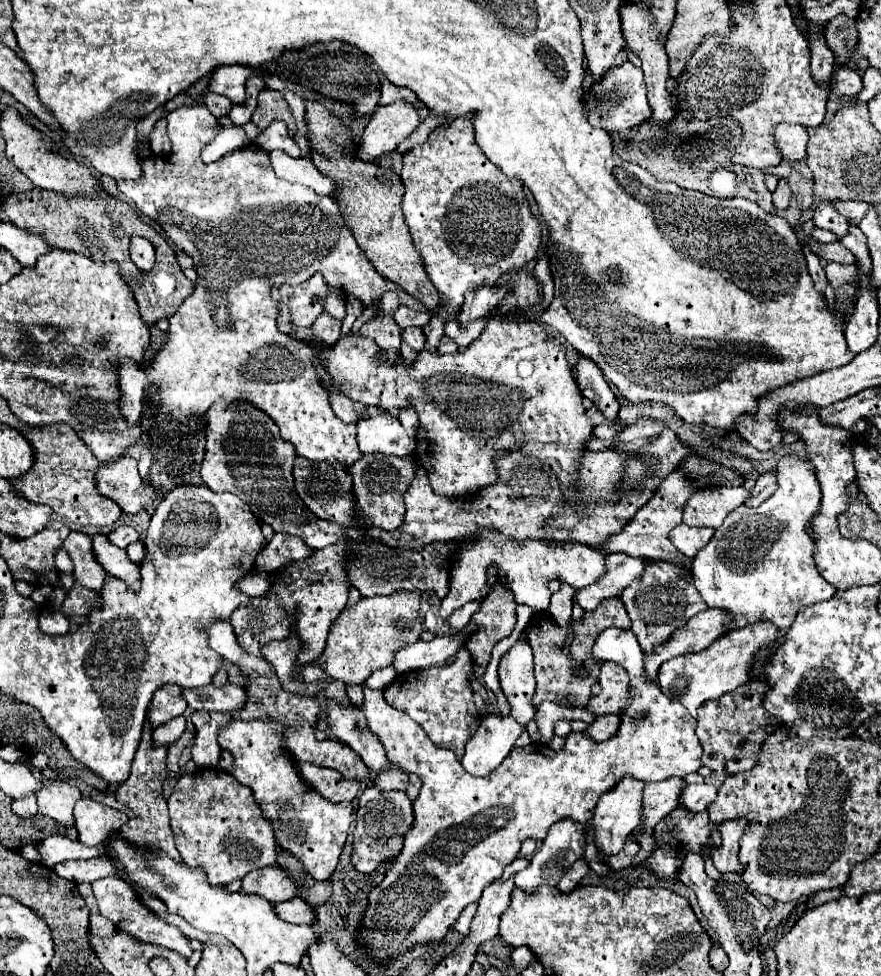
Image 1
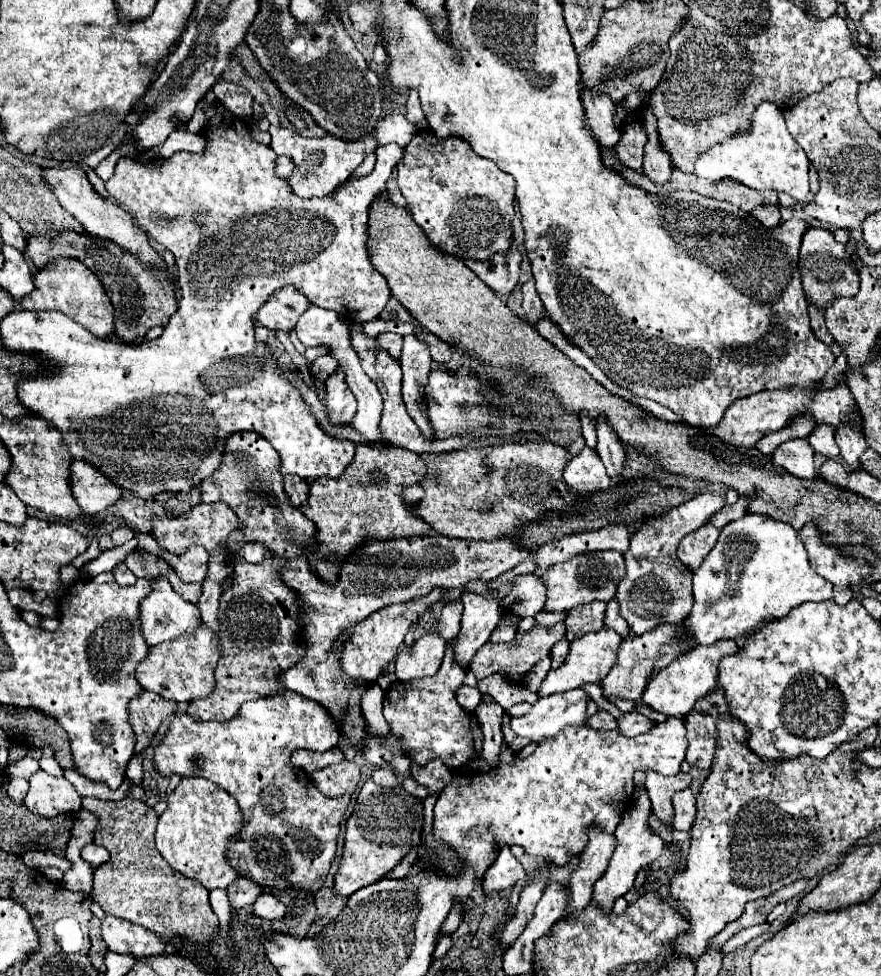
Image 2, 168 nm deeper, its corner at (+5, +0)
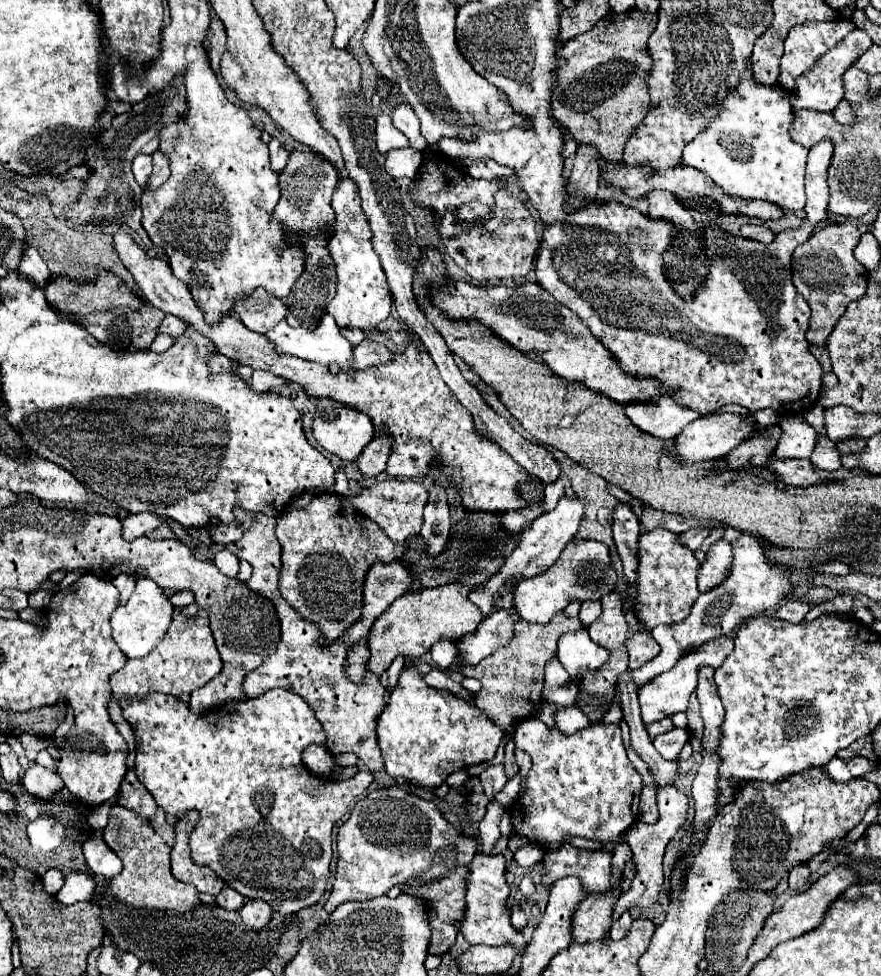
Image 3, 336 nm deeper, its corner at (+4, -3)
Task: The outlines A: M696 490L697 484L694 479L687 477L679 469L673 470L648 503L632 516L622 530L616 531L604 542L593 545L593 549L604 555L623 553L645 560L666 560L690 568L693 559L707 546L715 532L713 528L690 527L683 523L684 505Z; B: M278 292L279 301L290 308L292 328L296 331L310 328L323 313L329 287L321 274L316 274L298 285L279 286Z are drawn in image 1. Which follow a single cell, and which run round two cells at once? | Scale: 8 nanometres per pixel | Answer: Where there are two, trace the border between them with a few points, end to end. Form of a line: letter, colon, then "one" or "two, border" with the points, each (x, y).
A: two, border (683, 523), (678, 524), (668, 534), (668, 538), (679, 551), (692, 559)
B: one

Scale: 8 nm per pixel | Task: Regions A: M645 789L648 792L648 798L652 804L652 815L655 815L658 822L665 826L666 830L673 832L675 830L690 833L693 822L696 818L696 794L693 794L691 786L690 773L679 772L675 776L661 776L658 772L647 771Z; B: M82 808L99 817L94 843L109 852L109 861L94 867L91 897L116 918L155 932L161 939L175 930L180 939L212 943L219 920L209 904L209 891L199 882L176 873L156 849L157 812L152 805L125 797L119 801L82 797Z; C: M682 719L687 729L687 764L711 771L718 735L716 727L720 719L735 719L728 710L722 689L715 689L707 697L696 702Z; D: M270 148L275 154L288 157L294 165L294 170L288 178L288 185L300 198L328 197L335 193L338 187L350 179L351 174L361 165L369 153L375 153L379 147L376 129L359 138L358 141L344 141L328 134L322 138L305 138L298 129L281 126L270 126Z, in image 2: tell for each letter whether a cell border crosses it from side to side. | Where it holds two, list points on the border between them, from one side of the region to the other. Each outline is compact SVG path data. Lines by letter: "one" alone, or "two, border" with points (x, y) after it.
A: two, border (689, 788), (681, 789), (671, 798), (674, 809), (674, 816), (671, 819), (673, 828)
B: one
C: one
D: one

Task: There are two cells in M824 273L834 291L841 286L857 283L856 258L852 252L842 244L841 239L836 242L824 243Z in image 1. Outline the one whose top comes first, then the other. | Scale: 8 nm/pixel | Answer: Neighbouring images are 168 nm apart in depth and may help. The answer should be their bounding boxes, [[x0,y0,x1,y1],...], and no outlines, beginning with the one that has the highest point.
[[822,239,856,265],[824,262,857,291]]

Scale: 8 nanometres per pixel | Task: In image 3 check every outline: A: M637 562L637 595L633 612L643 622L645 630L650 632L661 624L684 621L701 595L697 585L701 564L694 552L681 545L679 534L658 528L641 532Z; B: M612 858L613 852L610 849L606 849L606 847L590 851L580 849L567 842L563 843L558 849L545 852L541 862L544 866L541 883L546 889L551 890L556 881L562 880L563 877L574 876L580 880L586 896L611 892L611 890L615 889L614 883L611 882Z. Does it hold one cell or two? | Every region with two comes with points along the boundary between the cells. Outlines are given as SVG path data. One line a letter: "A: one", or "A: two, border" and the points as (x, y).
A: one
B: one

